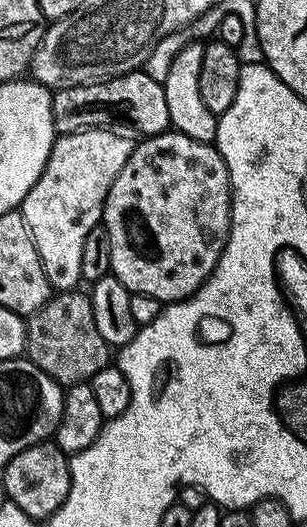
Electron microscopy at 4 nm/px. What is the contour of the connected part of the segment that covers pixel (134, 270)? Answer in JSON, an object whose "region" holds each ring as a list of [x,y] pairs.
{"region":[[[167,129],[158,135],[143,138],[128,157],[124,169],[120,169],[116,181],[112,181],[112,189],[108,189],[108,197],[102,210],[102,223],[108,233],[108,241],[112,241],[110,270],[130,292],[136,295],[156,297],[164,305],[187,299],[188,296],[198,292],[203,281],[213,273],[214,266],[217,265],[218,258],[221,257],[222,251],[226,248],[226,242],[230,236],[230,174],[226,168],[224,157],[214,143],[192,141],[192,137],[173,129]]]}

